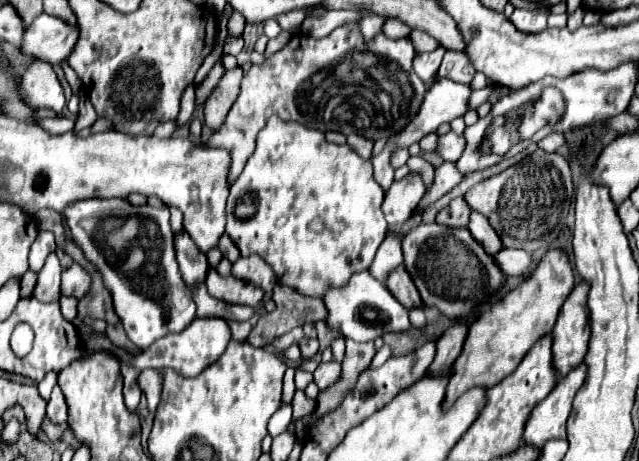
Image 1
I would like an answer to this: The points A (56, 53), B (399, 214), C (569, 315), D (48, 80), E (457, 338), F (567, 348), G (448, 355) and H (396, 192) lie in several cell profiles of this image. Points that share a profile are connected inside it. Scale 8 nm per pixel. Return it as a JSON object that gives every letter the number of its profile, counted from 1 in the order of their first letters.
{"A":1,"B":2,"C":3,"D":4,"E":5,"F":3,"G":5,"H":2}

